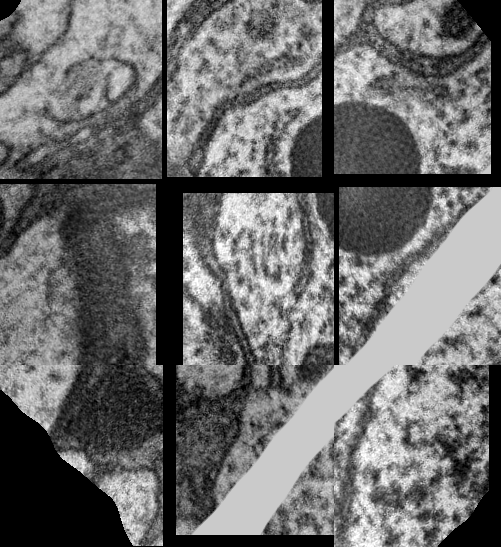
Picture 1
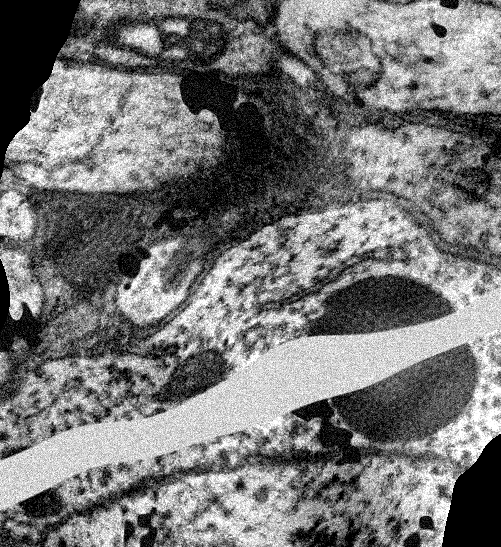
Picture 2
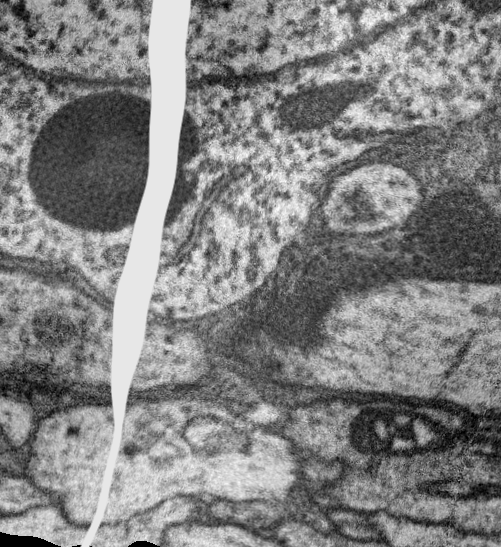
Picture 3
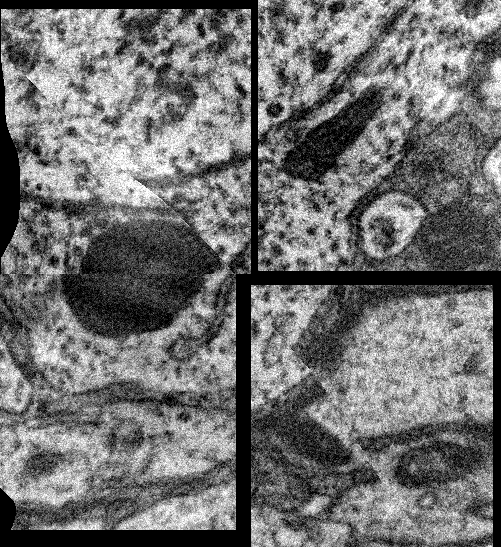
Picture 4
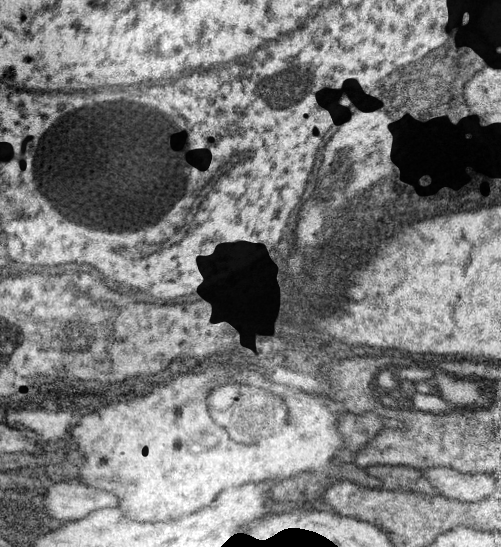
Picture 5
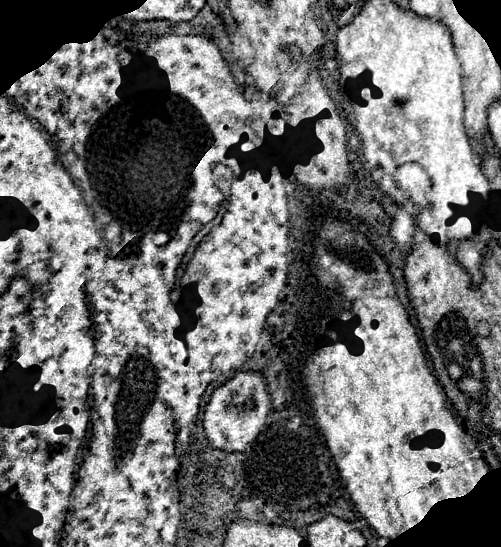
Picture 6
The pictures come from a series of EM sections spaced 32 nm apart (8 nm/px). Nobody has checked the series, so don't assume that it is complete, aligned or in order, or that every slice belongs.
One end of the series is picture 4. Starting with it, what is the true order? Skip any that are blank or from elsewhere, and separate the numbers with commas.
4, 6, 3, 2, 5, 1

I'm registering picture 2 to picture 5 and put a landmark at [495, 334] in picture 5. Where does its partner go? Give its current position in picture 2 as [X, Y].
[82, 86]

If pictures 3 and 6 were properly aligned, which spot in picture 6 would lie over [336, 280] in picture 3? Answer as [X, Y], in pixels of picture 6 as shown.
[307, 356]

